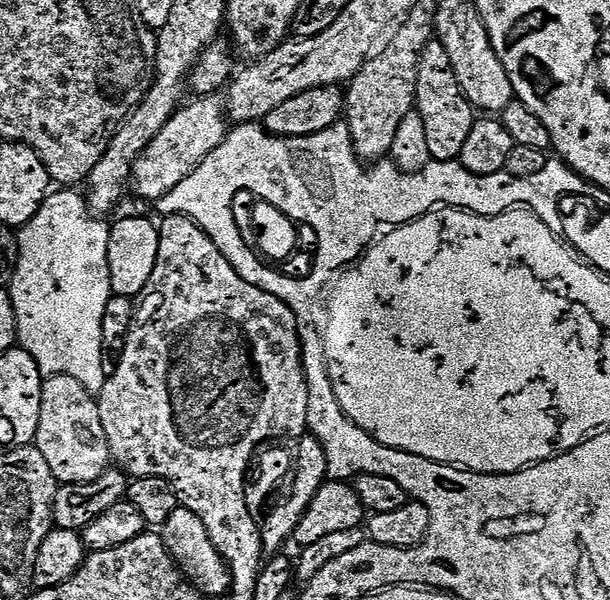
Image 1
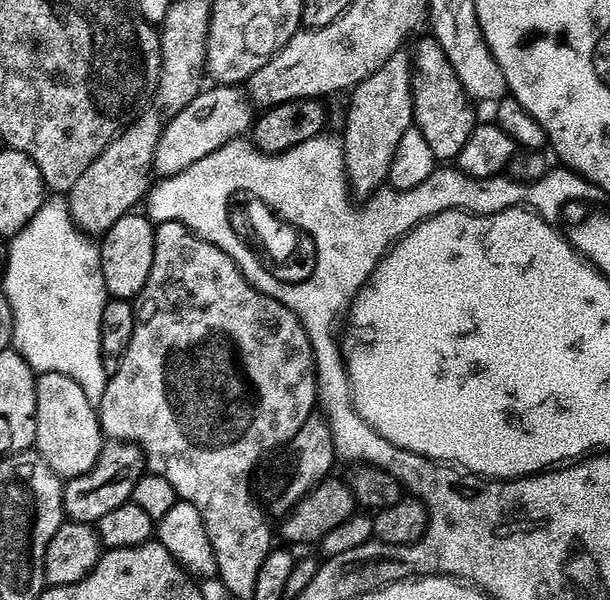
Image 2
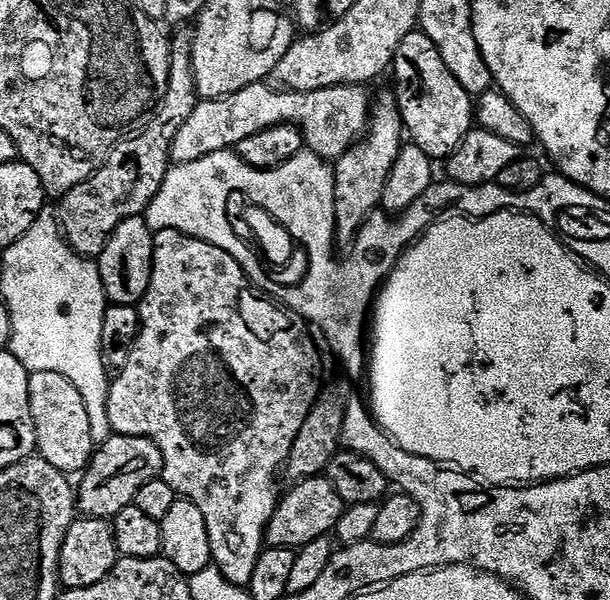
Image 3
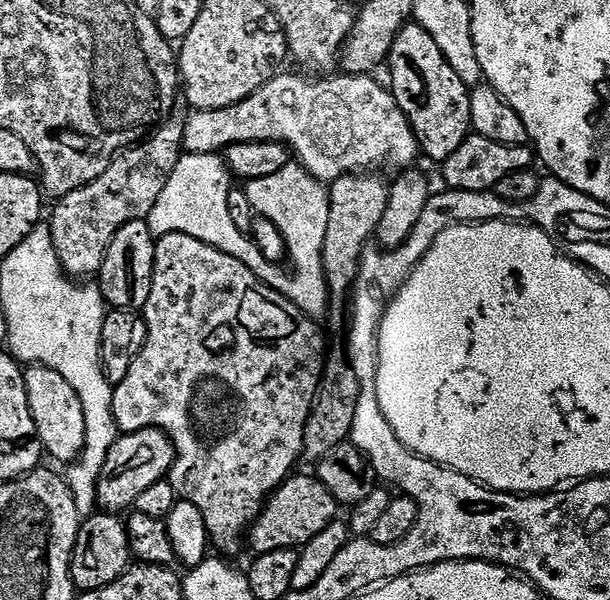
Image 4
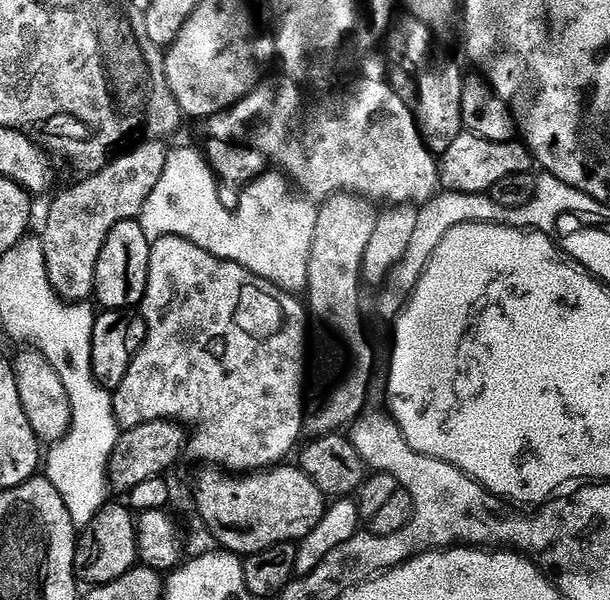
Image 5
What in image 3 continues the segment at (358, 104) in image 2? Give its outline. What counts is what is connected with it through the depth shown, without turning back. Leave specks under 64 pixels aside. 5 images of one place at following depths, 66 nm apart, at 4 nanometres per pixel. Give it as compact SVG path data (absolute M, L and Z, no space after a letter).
M391 91L375 97L371 105L366 135L352 145L344 156L334 164L336 181L334 182L334 214L336 226L358 226L368 221L368 217L381 207L386 182L390 178L390 170L394 170L394 162L400 149L406 143L404 120L400 116L400 108L396 104L395 95Z

